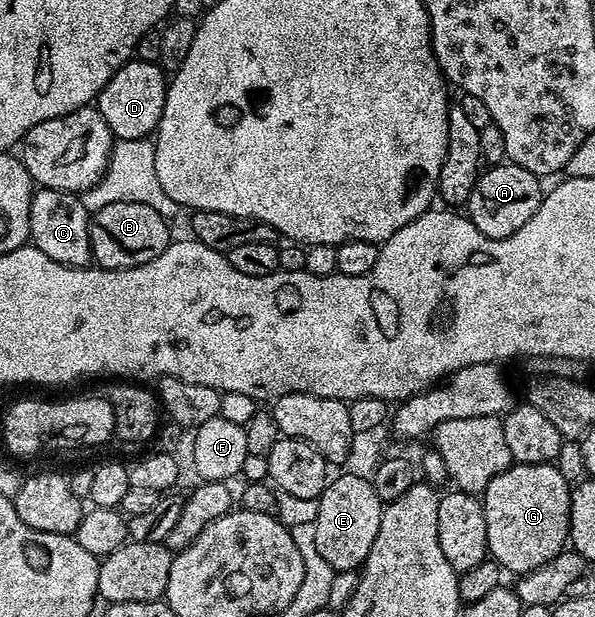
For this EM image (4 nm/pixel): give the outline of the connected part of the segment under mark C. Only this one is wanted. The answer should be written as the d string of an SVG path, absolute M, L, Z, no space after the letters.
M38 188L30 203L30 242L47 257L66 267L86 267L92 262L90 243L91 213L84 207L82 198L72 191Z

